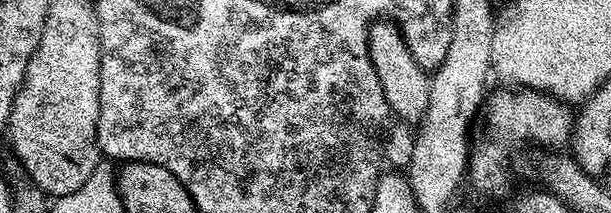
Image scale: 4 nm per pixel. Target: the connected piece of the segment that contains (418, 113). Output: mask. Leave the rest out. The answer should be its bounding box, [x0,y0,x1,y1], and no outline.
[369,19,431,127]

